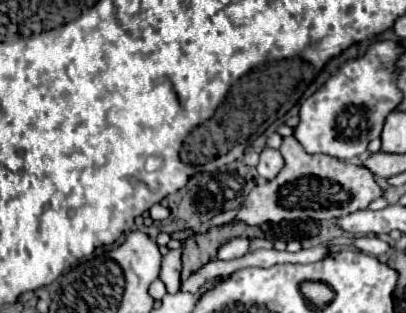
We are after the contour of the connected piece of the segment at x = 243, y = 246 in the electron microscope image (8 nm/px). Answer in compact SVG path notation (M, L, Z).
M231 239L229 243L225 243L225 247L221 247L221 251L217 253L219 259L233 259L233 257L241 257L245 255L249 249L249 239Z

